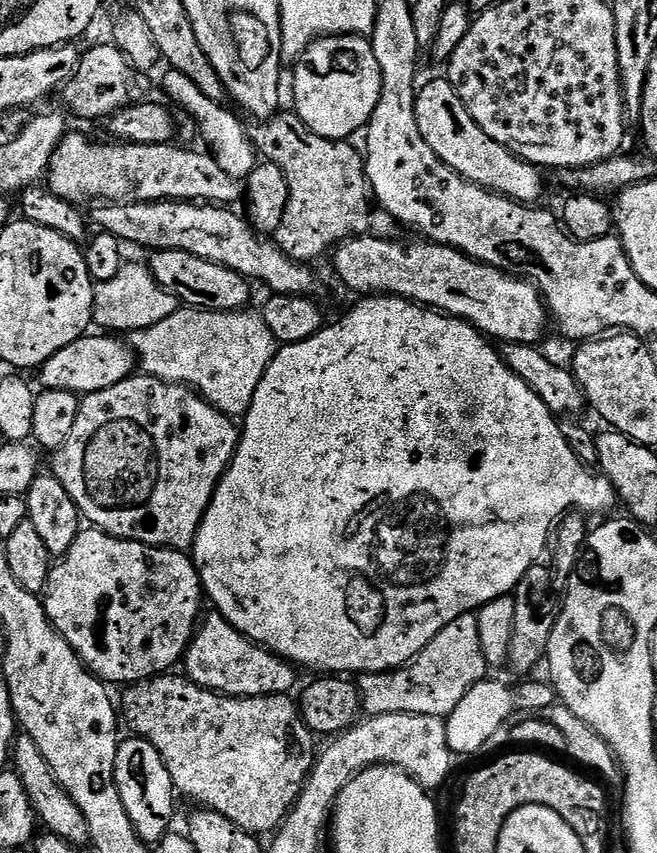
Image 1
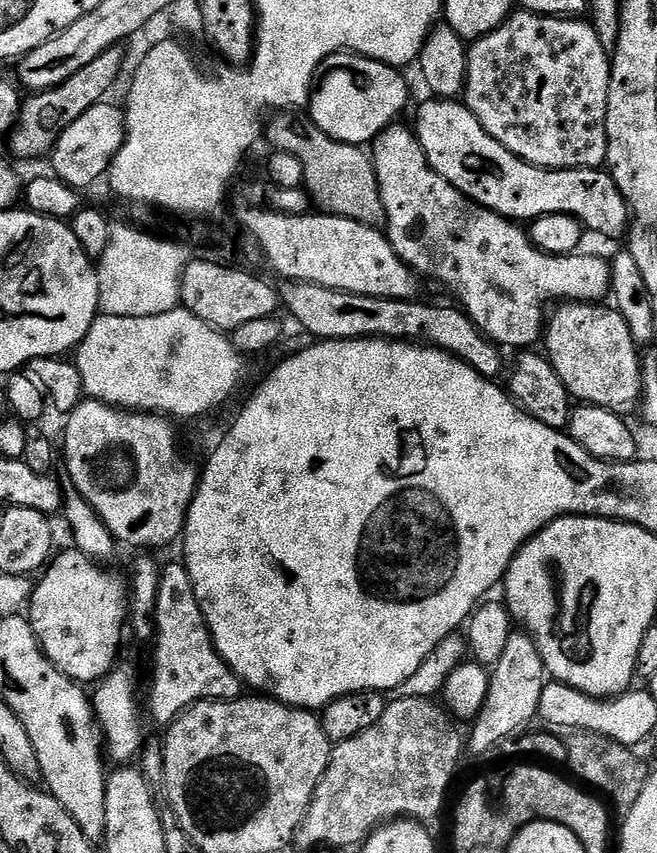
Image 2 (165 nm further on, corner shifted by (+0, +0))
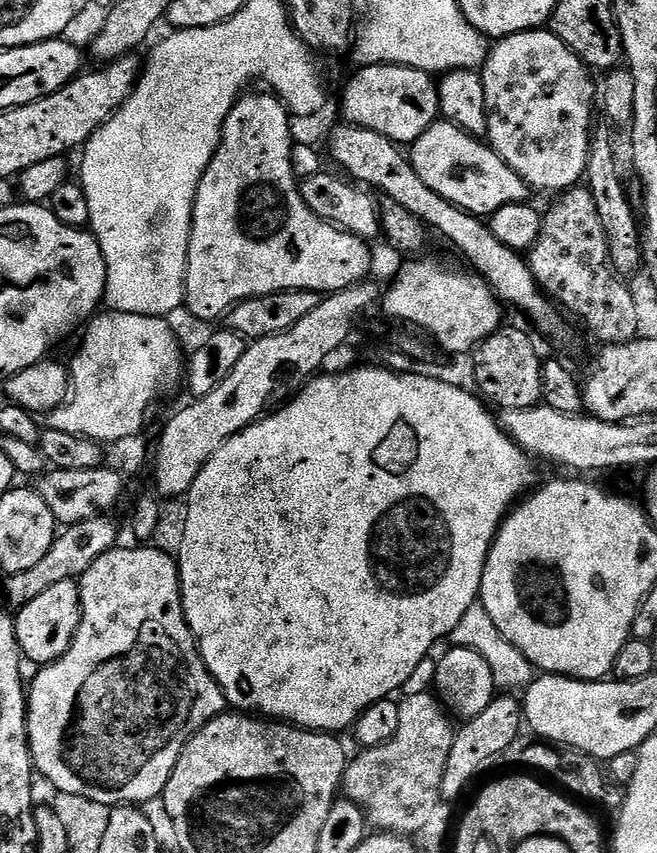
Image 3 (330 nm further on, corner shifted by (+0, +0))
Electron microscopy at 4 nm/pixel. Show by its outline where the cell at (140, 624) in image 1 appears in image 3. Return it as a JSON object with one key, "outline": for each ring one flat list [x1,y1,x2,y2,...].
{"outline":[[76,580,54,582,50,590,42,590,38,598,28,601,15,613,18,646,29,665,53,664,66,654,80,625,80,586]]}

